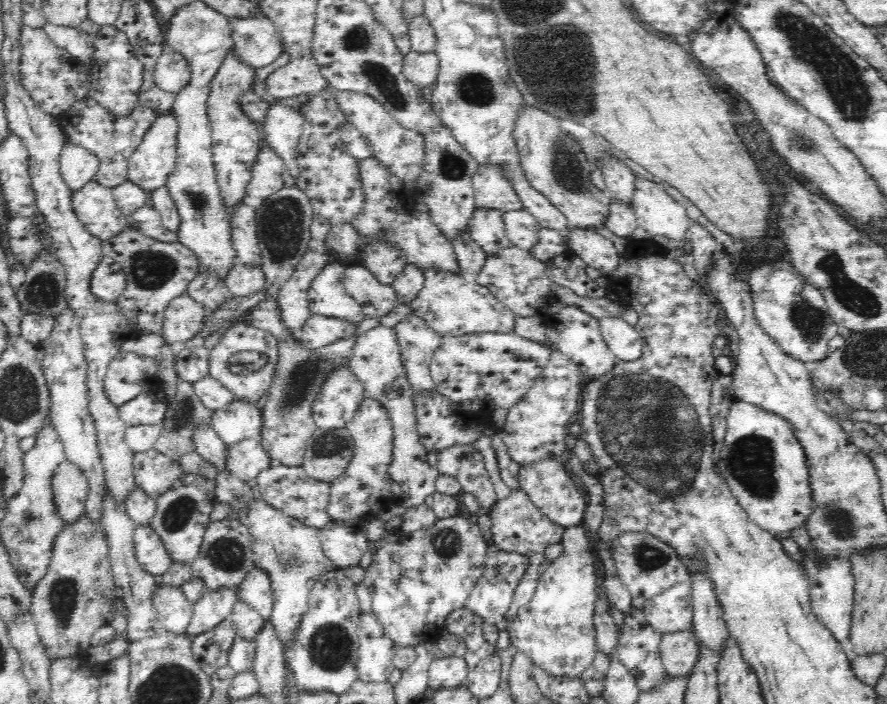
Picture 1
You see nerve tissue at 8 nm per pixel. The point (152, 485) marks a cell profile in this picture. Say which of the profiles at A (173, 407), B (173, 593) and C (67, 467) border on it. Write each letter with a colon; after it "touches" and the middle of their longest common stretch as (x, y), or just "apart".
A: touches (165, 454)
B: apart
C: apart

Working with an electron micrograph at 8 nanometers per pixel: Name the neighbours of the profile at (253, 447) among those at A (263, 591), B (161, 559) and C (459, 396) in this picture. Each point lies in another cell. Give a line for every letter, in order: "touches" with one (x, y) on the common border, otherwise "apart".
A: apart
B: apart
C: apart

